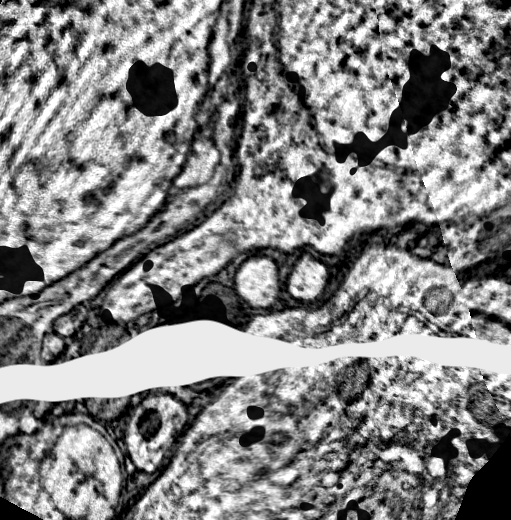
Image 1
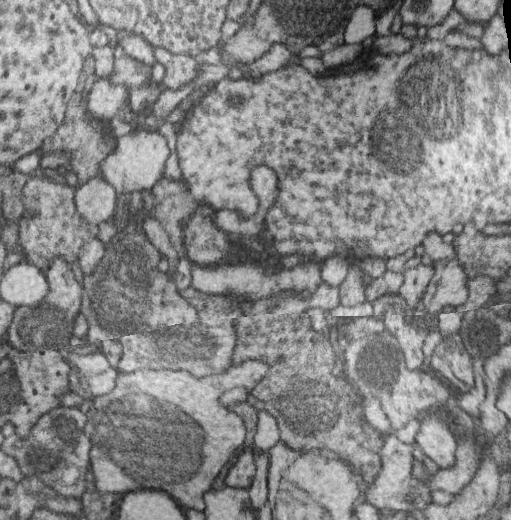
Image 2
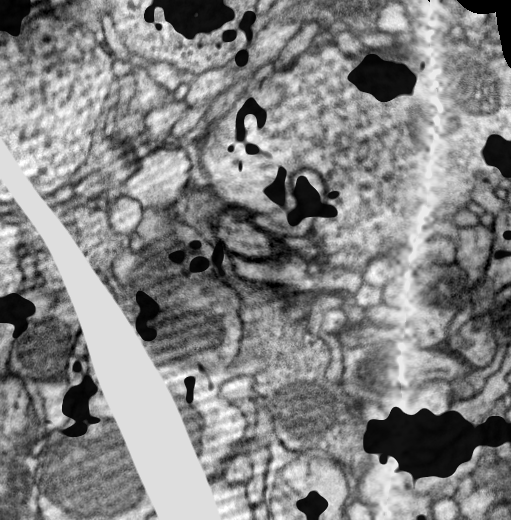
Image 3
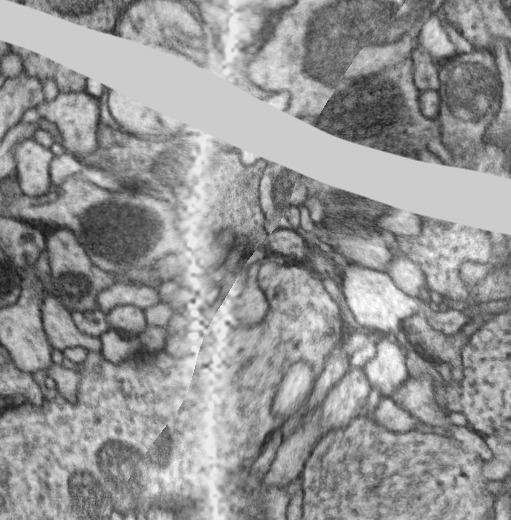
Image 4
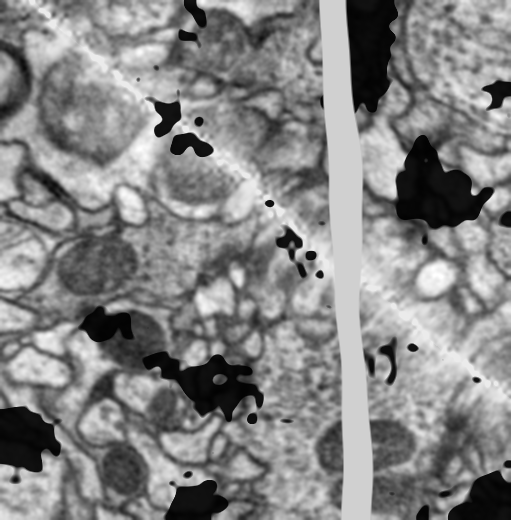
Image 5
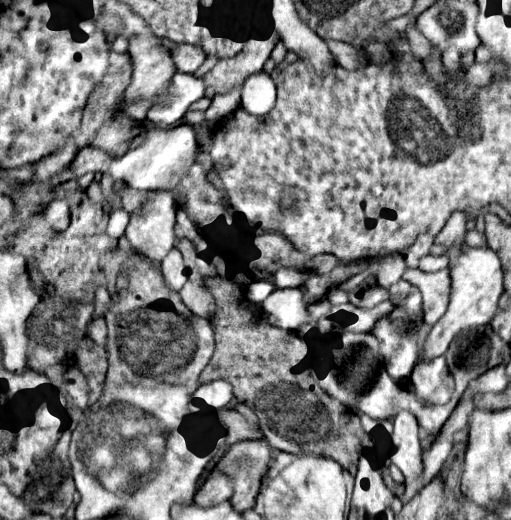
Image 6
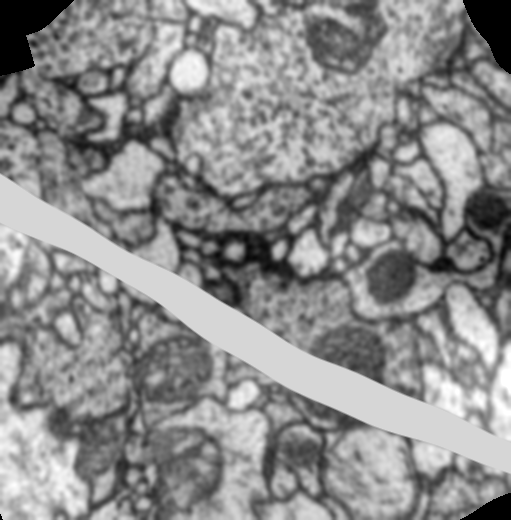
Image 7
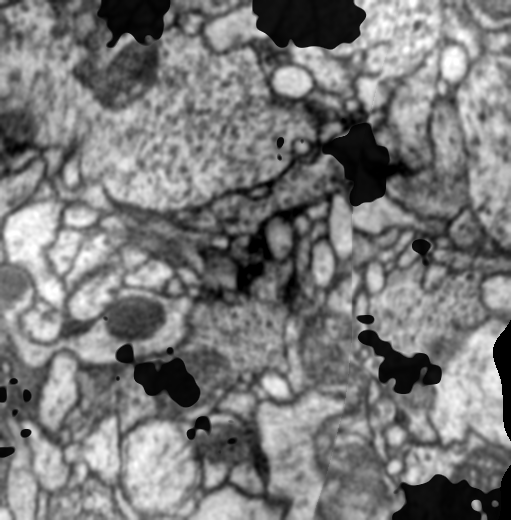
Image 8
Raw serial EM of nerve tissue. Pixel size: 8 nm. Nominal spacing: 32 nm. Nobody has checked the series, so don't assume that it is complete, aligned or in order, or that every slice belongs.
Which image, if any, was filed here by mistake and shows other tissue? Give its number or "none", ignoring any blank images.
1

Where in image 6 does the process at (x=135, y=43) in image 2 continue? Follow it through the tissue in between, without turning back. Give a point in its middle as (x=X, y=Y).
(x=189, y=59)

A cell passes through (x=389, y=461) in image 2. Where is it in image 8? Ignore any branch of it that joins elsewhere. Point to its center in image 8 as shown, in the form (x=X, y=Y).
(x=101, y=451)

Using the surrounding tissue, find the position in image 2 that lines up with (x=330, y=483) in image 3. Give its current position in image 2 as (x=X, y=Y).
(x=339, y=482)

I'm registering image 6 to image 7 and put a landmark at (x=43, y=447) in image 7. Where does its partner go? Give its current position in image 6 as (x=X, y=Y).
(x=3, y=286)

